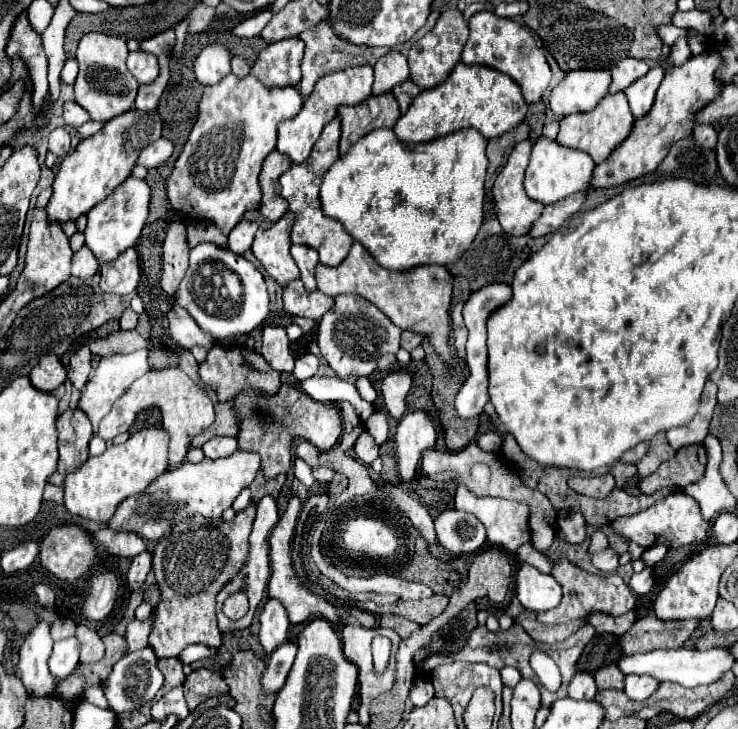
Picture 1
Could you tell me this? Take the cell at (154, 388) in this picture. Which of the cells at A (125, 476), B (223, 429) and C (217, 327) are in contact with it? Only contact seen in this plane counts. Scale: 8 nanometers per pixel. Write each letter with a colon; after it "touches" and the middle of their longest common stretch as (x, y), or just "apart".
A: touches (167, 444)
B: touches (210, 425)
C: apart

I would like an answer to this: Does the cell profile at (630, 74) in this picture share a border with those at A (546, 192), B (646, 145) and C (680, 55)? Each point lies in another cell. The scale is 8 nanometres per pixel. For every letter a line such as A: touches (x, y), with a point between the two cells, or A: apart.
A: apart
B: apart
C: apart

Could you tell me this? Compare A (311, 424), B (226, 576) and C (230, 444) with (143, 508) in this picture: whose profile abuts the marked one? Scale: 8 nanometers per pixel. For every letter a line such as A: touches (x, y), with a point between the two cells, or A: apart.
A: touches (256, 452)
B: touches (186, 518)
C: touches (222, 457)

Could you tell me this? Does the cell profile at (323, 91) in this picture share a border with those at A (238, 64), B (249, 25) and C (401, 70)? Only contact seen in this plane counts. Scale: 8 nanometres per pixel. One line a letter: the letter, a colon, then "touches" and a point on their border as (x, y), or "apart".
A: apart
B: apart
C: touches (373, 80)

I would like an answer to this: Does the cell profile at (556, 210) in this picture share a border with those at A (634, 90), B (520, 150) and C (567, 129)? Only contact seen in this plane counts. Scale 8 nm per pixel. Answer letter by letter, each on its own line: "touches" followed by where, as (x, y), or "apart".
A: apart
B: touches (536, 219)
C: apart

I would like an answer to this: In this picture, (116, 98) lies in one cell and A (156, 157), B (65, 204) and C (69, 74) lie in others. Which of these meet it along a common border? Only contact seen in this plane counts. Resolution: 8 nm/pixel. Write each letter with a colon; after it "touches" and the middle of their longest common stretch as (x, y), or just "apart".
A: apart
B: touches (119, 115)
C: touches (78, 69)

